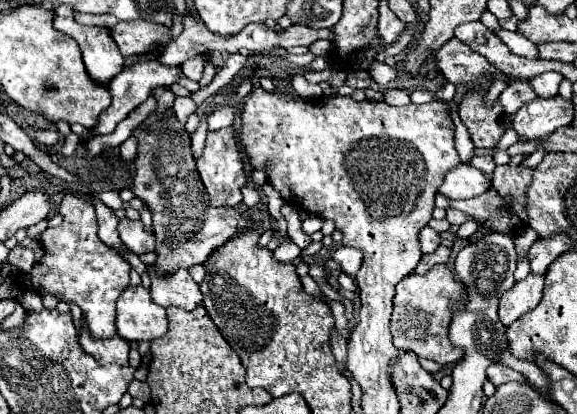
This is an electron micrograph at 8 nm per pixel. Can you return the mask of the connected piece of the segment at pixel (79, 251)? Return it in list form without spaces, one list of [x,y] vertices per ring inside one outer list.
[[[81,194],[63,196],[63,224],[57,228],[47,228],[35,242],[43,250],[43,258],[33,264],[29,272],[17,274],[17,284],[25,286],[39,296],[55,296],[61,302],[77,304],[89,326],[93,338],[113,338],[115,330],[115,302],[121,292],[129,286],[129,262],[125,262],[117,250],[105,246],[97,238],[97,216],[91,200]]]

